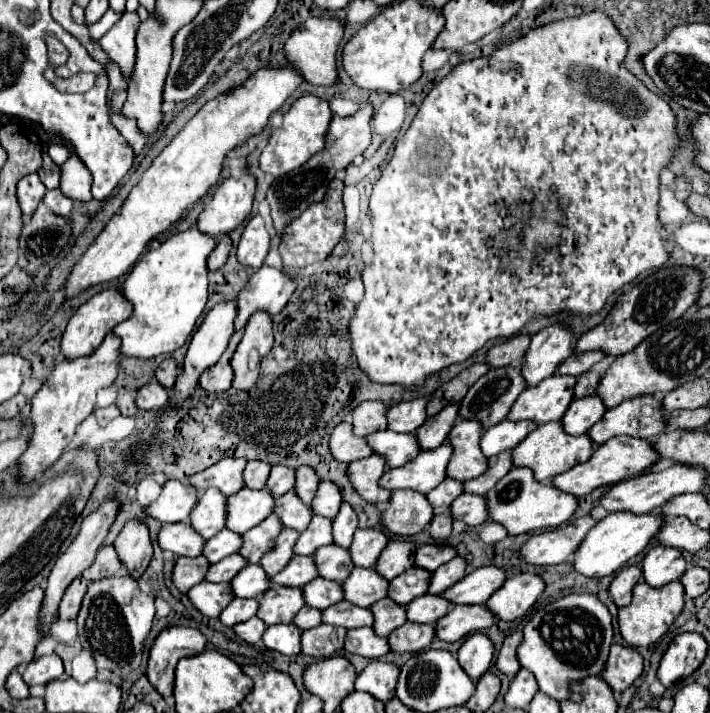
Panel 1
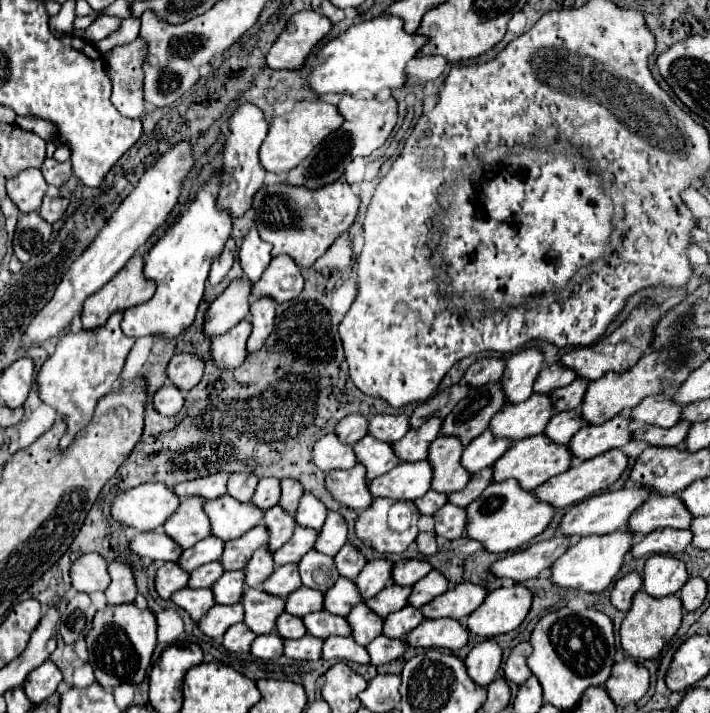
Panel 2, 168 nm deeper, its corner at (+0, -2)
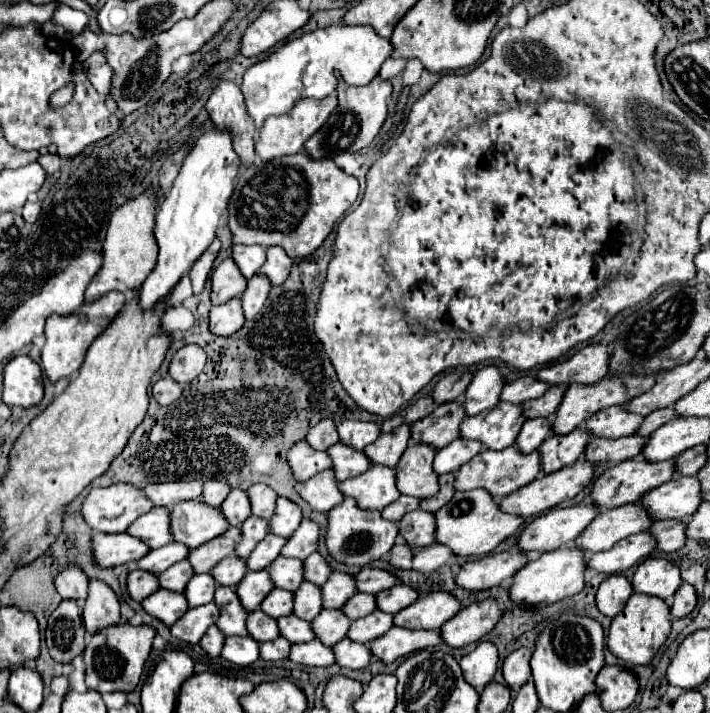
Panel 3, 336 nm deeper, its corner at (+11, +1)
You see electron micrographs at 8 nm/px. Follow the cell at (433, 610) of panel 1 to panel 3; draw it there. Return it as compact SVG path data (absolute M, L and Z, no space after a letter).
M373 611L367 617L353 621L347 637L353 641L359 641L359 643L371 643L373 639L387 633L391 627L393 627L393 615L391 613Z

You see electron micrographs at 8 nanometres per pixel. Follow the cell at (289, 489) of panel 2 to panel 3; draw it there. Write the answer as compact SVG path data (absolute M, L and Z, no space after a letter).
M253 485L253 487L249 487L247 493L249 493L249 499L251 499L253 515L265 517L265 519L273 517L277 493L273 493L273 489L269 489L269 485Z

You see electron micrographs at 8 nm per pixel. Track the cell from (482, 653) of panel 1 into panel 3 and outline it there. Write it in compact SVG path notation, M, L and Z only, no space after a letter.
M481 641L473 651L469 651L459 661L465 681L469 685L473 685L479 693L493 679L497 663L499 663L497 647L493 643L489 643L489 641Z

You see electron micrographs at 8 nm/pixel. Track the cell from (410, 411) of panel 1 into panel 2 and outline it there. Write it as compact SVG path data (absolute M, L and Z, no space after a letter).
M380 414L368 422L368 434L372 438L376 438L380 442L388 442L388 444L398 442L408 430L410 430L410 422L408 422L406 414L396 414L396 416Z

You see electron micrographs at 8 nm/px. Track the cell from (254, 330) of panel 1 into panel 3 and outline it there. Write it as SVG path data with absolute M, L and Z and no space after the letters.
M255 275L255 277L251 277L251 281L247 281L247 289L241 297L247 321L251 321L261 311L269 289L271 289L271 285L269 285L269 279L265 275Z

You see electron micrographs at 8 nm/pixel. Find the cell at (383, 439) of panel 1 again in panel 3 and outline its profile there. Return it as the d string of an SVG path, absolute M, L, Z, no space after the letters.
M337 443L327 453L333 459L333 469L335 469L337 481L345 481L349 477L361 475L371 467L371 461L365 457L365 453L357 451L357 449L349 449L349 445Z

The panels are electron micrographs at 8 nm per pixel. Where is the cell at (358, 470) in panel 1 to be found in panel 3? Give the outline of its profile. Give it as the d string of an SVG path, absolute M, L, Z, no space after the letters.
M333 469L321 471L305 483L297 483L299 495L317 511L329 511L333 505L339 505L345 497L337 489L337 479L333 477Z

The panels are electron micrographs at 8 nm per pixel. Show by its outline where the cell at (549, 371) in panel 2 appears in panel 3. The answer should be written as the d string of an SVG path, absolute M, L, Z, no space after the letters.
M525 375L525 377L519 377L519 379L515 379L515 381L511 381L511 383L505 385L505 389L501 393L501 401L523 403L527 399L541 397L547 389L549 389L549 383L539 381L537 377Z

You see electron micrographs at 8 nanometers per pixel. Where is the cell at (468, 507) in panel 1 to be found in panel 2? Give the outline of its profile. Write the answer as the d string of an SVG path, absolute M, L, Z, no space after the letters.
M446 504L434 512L434 532L446 540L464 536L464 510L454 504Z

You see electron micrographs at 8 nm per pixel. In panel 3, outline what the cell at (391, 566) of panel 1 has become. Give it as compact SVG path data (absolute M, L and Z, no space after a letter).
M333 571L329 581L321 587L323 591L323 605L325 609L341 609L349 597L357 593L357 585L353 585L353 575L343 571Z

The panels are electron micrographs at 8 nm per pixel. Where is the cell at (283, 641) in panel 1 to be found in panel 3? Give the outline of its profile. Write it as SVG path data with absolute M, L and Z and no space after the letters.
M227 637L221 657L237 665L249 665L259 659L259 643L251 637Z

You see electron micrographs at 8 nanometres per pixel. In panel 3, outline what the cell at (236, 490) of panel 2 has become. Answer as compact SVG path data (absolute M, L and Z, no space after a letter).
M207 481L203 487L203 501L213 507L219 507L229 493L231 489L229 485L225 485L225 481Z

